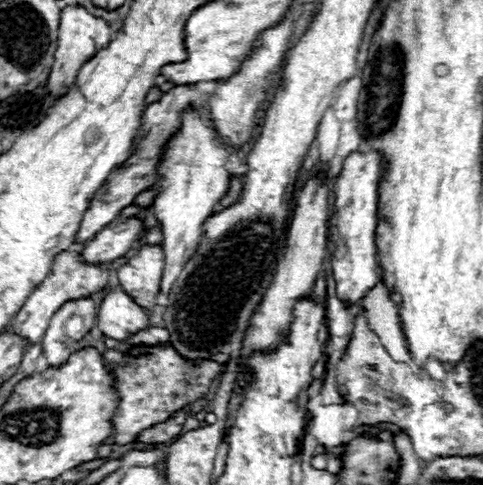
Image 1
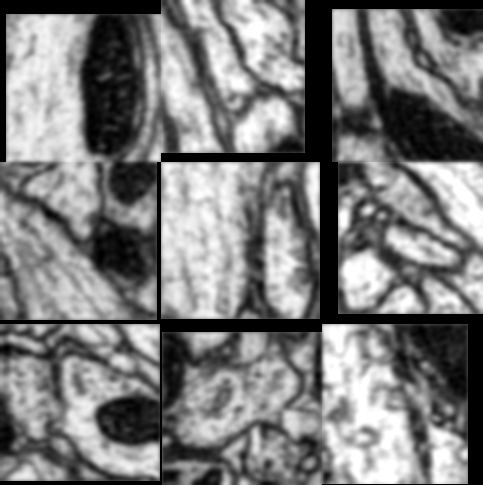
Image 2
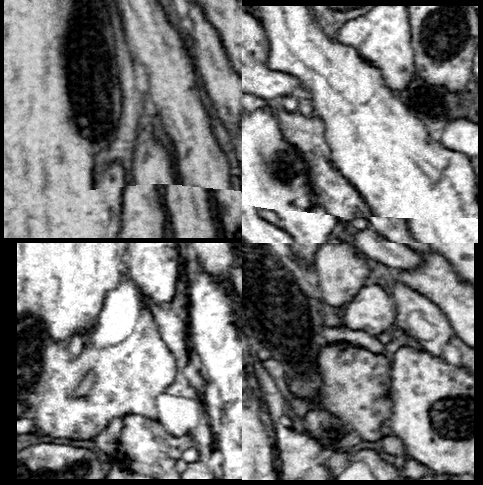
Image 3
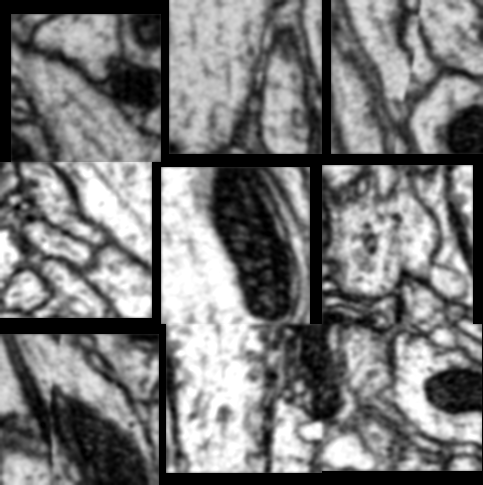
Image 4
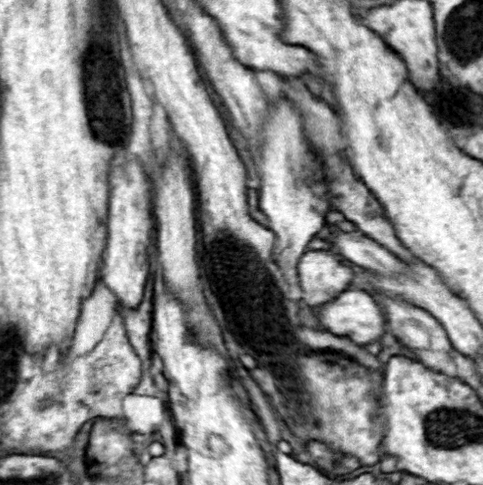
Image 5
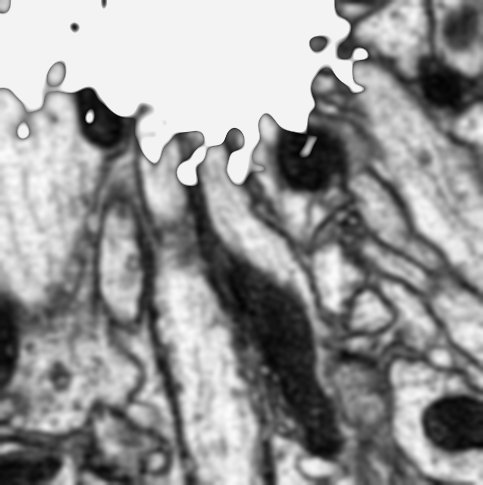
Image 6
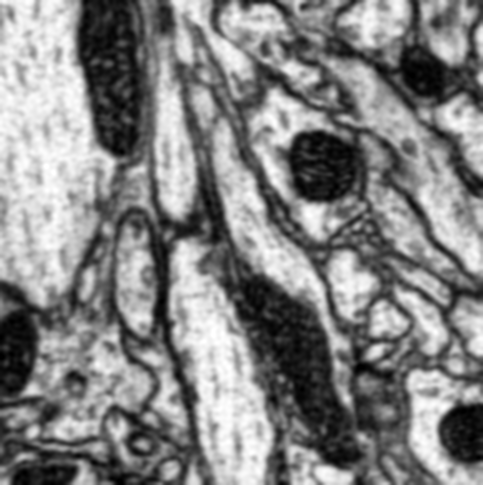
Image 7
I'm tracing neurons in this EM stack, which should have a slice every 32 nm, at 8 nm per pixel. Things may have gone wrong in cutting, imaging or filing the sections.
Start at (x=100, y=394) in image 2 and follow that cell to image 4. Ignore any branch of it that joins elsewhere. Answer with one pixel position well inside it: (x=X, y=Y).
(x=455, y=400)

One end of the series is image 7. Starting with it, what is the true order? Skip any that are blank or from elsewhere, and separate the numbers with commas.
7, 6, 4, 2, 3, 5, 1

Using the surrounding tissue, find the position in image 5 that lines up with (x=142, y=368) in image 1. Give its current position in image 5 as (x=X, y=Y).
(x=340, y=383)

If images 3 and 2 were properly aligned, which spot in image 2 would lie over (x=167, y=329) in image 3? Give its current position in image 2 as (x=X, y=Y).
(x=299, y=353)

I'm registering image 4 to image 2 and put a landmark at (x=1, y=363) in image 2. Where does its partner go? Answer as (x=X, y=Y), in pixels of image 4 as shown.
(x=344, y=333)

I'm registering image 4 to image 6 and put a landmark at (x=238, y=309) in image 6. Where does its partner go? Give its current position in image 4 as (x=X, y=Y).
(x=84, y=461)

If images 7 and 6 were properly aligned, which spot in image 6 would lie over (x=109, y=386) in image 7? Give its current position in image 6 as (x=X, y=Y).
(x=94, y=377)

